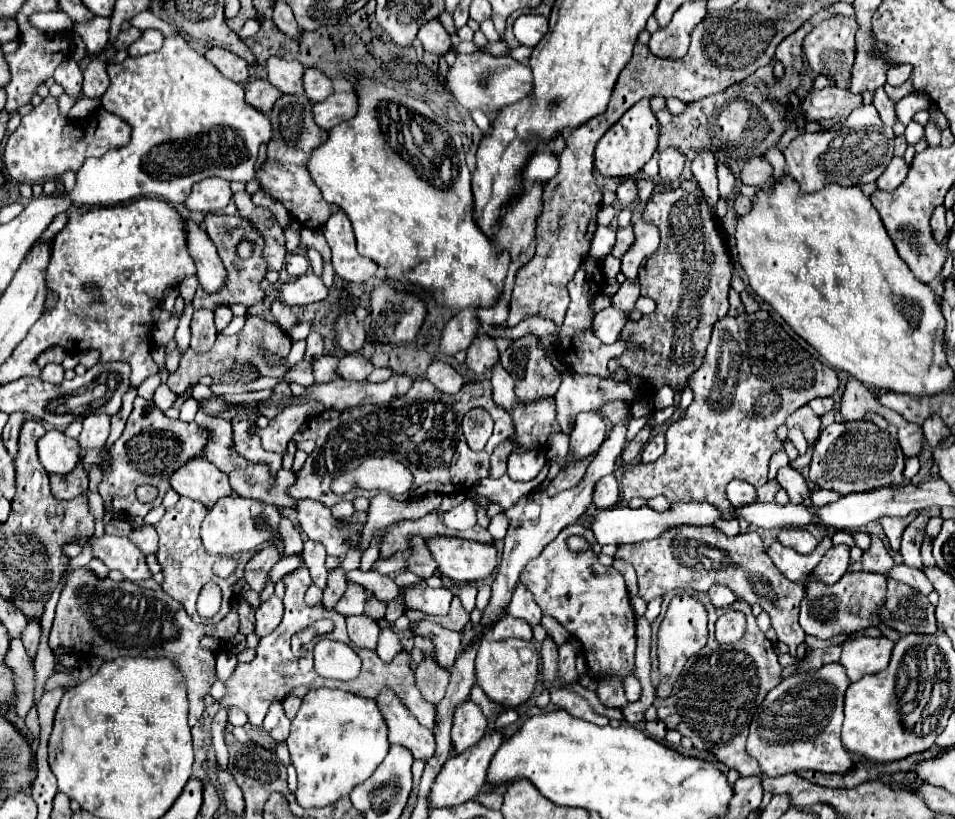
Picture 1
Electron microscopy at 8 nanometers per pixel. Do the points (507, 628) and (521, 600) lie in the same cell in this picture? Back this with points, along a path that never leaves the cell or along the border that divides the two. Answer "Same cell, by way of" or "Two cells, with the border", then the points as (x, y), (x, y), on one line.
Two cells, with the border (506, 613), (508, 615), (511, 615), (513, 618), (523, 619), (525, 622), (528, 622), (528, 625), (533, 629)

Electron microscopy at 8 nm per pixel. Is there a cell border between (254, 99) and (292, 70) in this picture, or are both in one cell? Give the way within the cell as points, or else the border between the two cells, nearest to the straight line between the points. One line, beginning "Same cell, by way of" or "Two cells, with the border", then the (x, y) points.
Two cells, with the border (265, 76), (268, 78), (268, 81), (270, 81), (270, 83), (272, 83), (274, 87), (280, 89), (280, 91), (282, 91), (283, 94)

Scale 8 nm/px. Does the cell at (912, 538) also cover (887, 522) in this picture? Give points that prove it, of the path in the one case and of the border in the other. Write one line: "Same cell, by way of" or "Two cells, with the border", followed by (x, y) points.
Two cells, with the border (899, 551), (901, 545), (901, 536), (904, 532), (904, 529), (919, 515), (919, 512)

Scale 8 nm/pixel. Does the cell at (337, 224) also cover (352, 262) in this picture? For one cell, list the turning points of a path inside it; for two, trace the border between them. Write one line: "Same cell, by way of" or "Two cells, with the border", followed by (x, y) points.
Same cell, by way of (339, 266)

